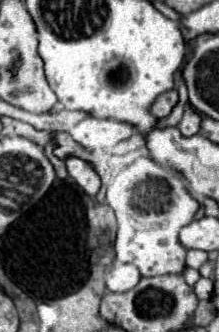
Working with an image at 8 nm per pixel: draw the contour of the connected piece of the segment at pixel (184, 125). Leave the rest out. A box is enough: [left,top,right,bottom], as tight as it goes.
[180,103,202,137]

